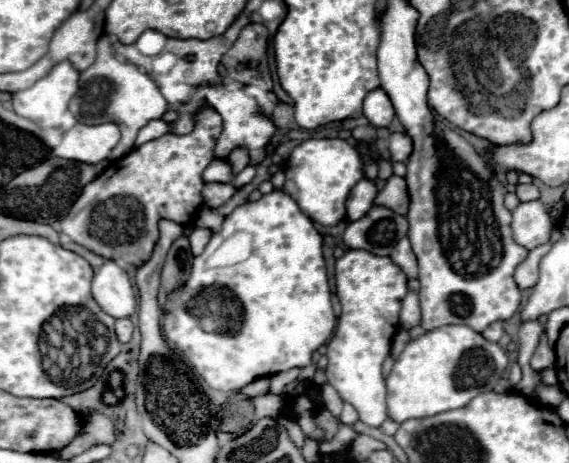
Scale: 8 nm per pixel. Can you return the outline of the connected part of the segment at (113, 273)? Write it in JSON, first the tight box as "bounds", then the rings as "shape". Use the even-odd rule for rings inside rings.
{"bounds":[92,260,136,318],"shape":[[[108,260],[94,272],[92,296],[98,306],[114,318],[132,316],[136,310],[136,296],[130,278],[114,260]]]}

